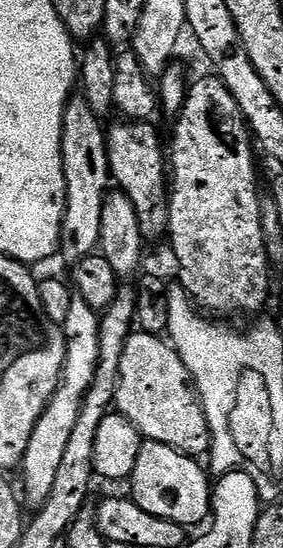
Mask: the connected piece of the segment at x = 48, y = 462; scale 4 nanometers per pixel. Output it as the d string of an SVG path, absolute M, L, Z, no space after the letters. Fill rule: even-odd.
M74 295L71 310L67 310L67 318L63 325L65 329L65 361L61 371L61 381L39 422L35 422L35 430L31 434L31 442L27 442L25 457L19 468L21 480L25 483L23 500L30 509L36 510L47 502L55 482L57 471L67 442L71 438L71 430L75 422L79 422L79 410L83 410L83 402L87 398L87 390L91 390L91 382L95 378L95 370L99 360L99 326L101 316L83 298Z

